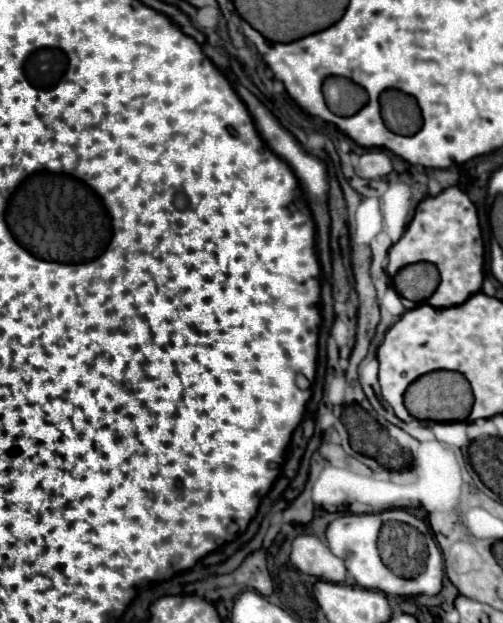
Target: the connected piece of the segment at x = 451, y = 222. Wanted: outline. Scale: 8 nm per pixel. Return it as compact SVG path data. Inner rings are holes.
M456 186L446 188L438 196L426 196L418 204L416 214L412 222L406 226L404 236L388 252L386 272L394 276L400 268L414 262L430 262L440 272L440 286L436 288L436 294L428 298L428 304L434 308L448 308L462 304L480 290L484 280L482 274L484 244L478 226L476 206L460 188ZM478 244L480 244L480 254L478 254Z

